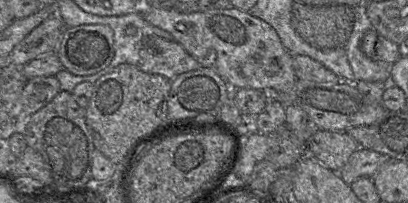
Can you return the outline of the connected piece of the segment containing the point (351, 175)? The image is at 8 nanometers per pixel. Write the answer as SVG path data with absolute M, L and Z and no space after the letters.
M358 148L349 158L347 163L337 172L343 181L351 185L361 177L373 177L380 167L386 162L392 160L388 155Z

